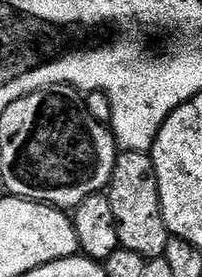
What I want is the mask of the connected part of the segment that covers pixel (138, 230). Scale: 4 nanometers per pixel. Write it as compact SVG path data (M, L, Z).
M121 150L115 160L115 172L109 181L107 193L111 208L115 211L115 228L119 228L120 249L139 252L139 256L147 260L164 258L171 235L163 220L159 180L155 176L152 153L144 150Z

